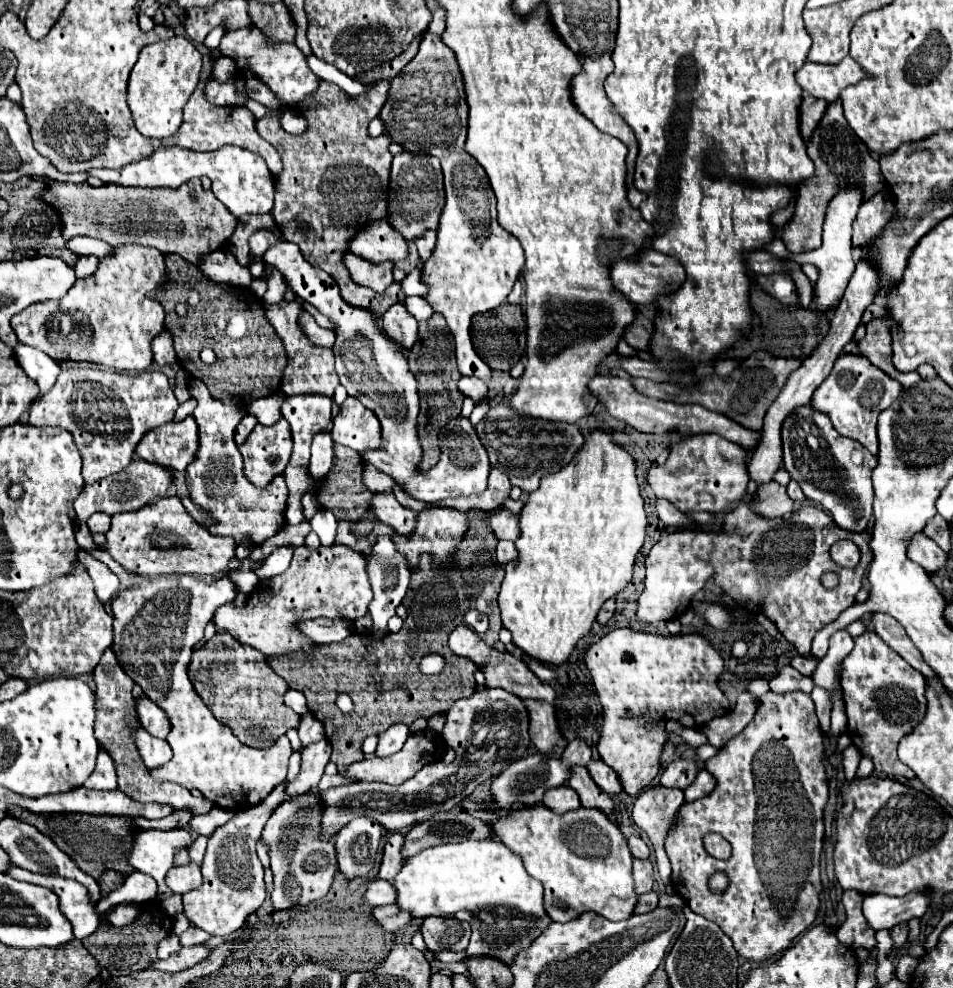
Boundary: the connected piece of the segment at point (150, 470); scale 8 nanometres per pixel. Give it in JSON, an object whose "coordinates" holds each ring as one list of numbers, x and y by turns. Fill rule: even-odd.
{"coordinates":[[133,459,123,471,109,475,107,479,93,483,93,485,85,485,79,499,75,499,73,509,77,513,77,519,87,521,93,513,107,513,107,515,117,515,117,513,127,513,127,511,137,511,143,505,147,505,149,501,153,501,155,497,165,497,167,489,171,487,173,477,171,473,155,463,147,463,143,459]]}

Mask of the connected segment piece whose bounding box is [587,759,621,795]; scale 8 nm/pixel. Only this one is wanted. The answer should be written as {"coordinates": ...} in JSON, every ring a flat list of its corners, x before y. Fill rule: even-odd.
{"coordinates":[[589,761,587,765,593,781,599,785,599,789,603,789,607,795,619,795,621,793,621,783,619,777,615,775,615,771,611,767,607,767,603,761]]}

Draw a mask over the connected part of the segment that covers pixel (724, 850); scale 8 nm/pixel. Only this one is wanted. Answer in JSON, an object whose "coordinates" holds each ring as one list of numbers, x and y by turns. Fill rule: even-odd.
{"coordinates":[[717,833,706,834,703,838,706,851,716,859,728,859,732,853,732,847,721,835]]}

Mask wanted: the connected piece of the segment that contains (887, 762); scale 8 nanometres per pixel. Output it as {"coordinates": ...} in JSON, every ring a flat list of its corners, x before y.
{"coordinates":[[875,631,855,637,853,651,843,659,841,689,847,711,847,733,855,747,873,759,875,771,889,777,911,779,915,773,897,759,897,743,925,715,925,679,897,651,893,651]]}

